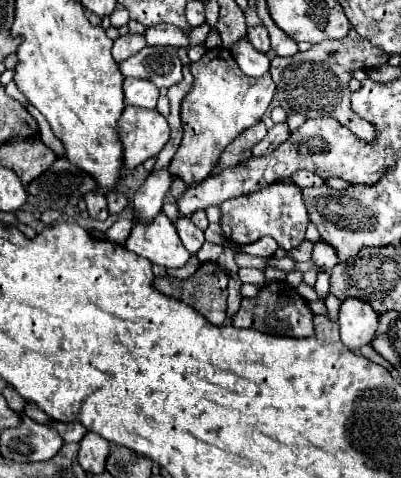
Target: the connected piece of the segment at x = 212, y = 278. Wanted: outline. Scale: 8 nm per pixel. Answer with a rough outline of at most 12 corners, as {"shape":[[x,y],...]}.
{"shape":[[202,267],[190,279],[158,277],[154,289],[212,325],[226,321],[228,277]]}

